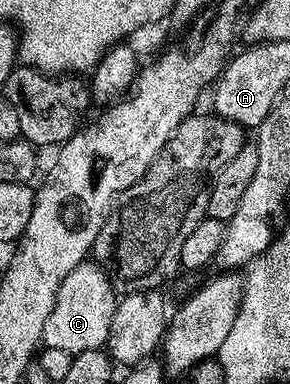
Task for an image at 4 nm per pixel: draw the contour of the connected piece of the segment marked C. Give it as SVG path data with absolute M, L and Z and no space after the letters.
M94 262L79 264L77 270L73 270L73 274L65 278L65 282L61 282L61 290L57 290L57 302L53 302L53 310L49 313L49 318L45 318L42 343L53 350L65 350L73 358L85 350L102 349L109 338L109 322L113 322L116 303L116 290L103 269Z

